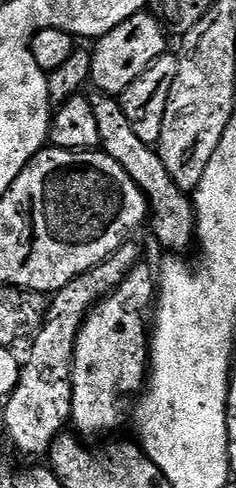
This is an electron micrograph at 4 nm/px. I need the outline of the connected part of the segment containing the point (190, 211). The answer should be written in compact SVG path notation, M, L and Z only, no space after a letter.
M96 93L91 96L91 101L94 118L98 121L99 150L114 157L114 161L118 161L118 165L130 173L134 185L140 187L148 202L150 227L152 223L157 241L166 250L172 251L168 253L180 253L176 251L184 251L188 246L193 246L196 238L196 208L189 192L174 185L174 177L166 173L166 165L162 165L162 157L155 151L153 144L141 141L134 133L117 96Z

